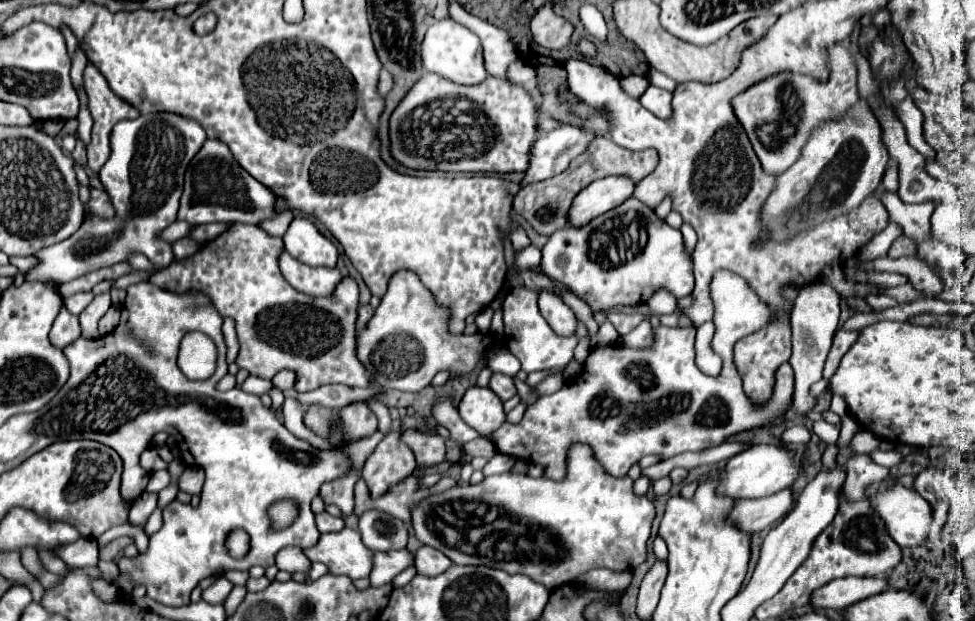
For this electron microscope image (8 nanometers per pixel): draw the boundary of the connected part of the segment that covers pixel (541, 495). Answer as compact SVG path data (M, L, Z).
M585 444L569 450L569 476L561 482L503 472L475 486L429 494L411 510L411 524L421 544L441 550L455 564L483 564L509 574L525 574L547 590L593 568L617 572L637 568L647 556L653 518L653 504L633 494L633 480L609 476Z

